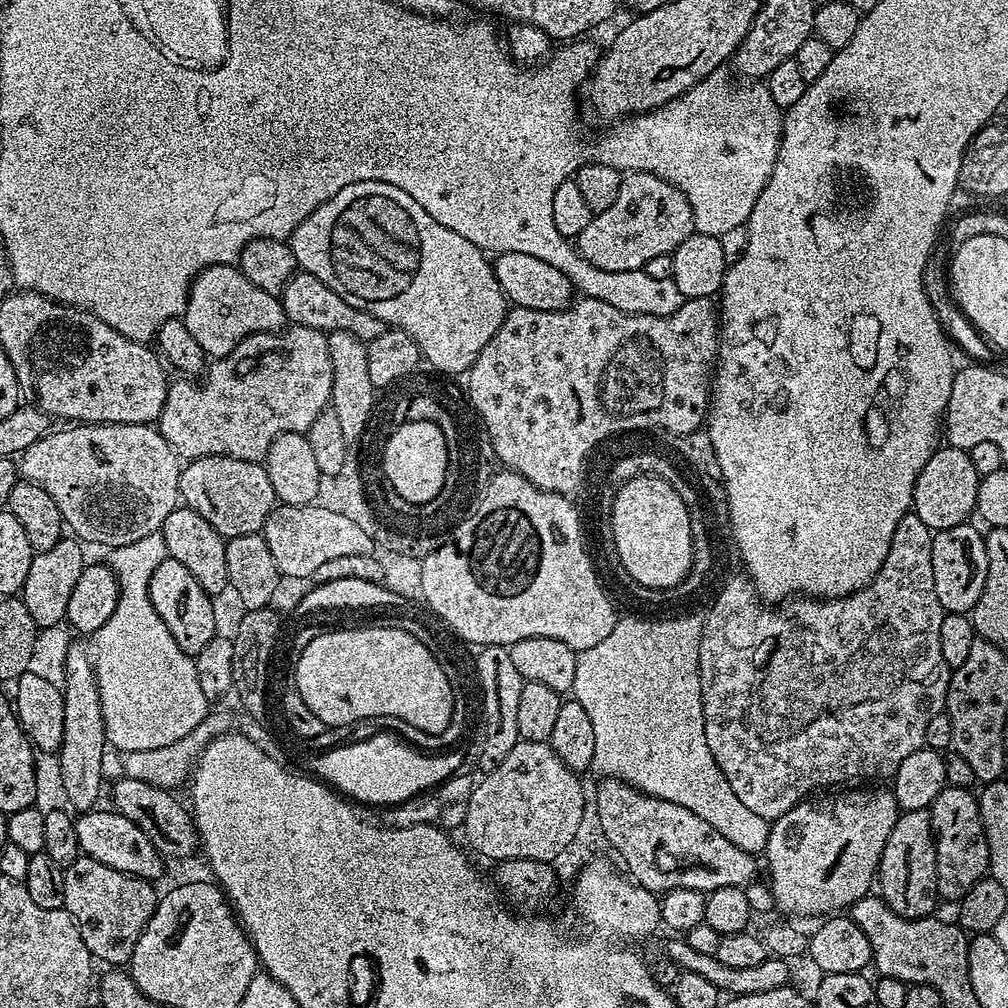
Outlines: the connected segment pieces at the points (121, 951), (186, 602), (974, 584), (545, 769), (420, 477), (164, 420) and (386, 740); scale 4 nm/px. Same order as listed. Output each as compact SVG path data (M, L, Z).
M83 854L64 869L63 909L71 914L93 958L105 960L108 966L124 966L131 961L134 946L138 946L138 938L156 909L158 892L152 888L149 881L102 866Z
M170 558L161 562L158 570L154 570L149 586L150 602L154 602L158 618L166 622L166 630L174 634L174 642L178 642L184 652L200 652L202 646L206 646L206 642L218 634L213 597L208 596L202 586L198 586L197 580L191 576L190 570L186 570L186 566L182 566L182 562L174 562Z
M972 522L939 529L932 538L932 561L934 562L934 590L938 590L938 602L942 602L945 613L968 614L982 598L986 586L986 546L984 532L976 529Z
M519 740L514 746L514 750L510 750L510 754L506 754L506 758L502 758L502 762L498 762L498 766L493 772L485 772L475 781L472 793L470 794L470 806L466 810L466 818L462 825L462 833L468 839L467 847L473 853L477 852L480 856L485 856L491 862L499 862L502 860L543 860L545 862L556 862L556 859L571 846L576 840L576 835L580 832L580 823L584 820L584 788L580 785L581 777L573 772L571 768L565 766L562 758L558 758L558 754L554 754L551 743L548 742L530 742L529 740Z
M428 420L405 421L391 429L392 437L384 444L385 478L390 486L410 503L426 504L437 498L447 472L447 444L442 430Z
M294 324L278 332L259 332L253 336L248 336L242 342L238 342L238 346L234 346L234 350L230 355L213 359L211 363L207 365L206 371L202 376L204 381L202 381L201 384L195 384L195 382L192 381L195 379L192 378L176 379L173 379L171 383L169 383L168 393L166 394L166 406L162 406L162 414L158 421L158 427L166 438L166 442L175 450L177 457L189 461L197 460L203 456L229 456L230 458L242 458L243 460L255 460L260 462L268 455L274 438L278 438L287 432L307 433L309 426L329 407L332 398L334 374L330 366L330 350L328 349L327 335L313 328Z
M377 734L313 755L311 771L323 783L353 801L372 804L368 806L391 806L401 804L411 796L419 796L457 775L461 771L460 756L452 751L456 750L440 750L433 754L421 751L392 734Z

